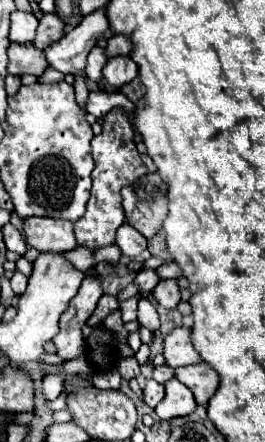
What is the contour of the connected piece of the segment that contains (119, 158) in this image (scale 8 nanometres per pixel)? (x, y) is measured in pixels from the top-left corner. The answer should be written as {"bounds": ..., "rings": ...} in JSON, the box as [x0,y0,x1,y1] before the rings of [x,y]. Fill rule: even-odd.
{"bounds":[74,108,148,248],"rings":[[[120,108],[110,110],[102,118],[102,134],[92,138],[92,156],[94,156],[96,168],[92,172],[90,200],[88,200],[88,206],[86,206],[86,214],[80,220],[74,222],[74,234],[76,234],[78,246],[102,248],[102,246],[114,244],[116,230],[124,222],[120,190],[124,186],[132,184],[136,178],[148,173],[142,161],[133,161],[142,159],[140,153],[136,150],[136,144],[134,144],[132,122],[130,122],[130,118],[126,116],[124,110],[120,110]],[[137,164],[139,165],[138,167],[136,166]]]}

